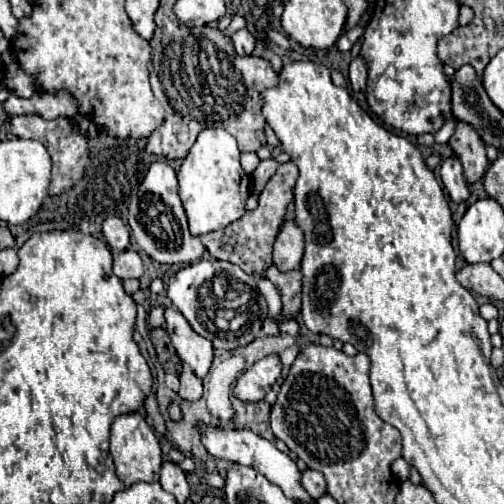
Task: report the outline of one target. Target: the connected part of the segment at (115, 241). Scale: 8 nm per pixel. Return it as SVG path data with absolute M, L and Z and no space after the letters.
M109 216L103 222L103 236L105 236L107 244L113 246L115 250L127 250L129 248L129 236L131 236L129 224L117 216Z

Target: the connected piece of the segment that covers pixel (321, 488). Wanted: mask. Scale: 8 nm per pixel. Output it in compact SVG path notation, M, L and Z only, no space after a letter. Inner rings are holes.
M309 468L301 472L301 486L307 490L307 494L311 498L319 498L327 490L327 484L325 484L323 474L317 472L317 470L309 470Z

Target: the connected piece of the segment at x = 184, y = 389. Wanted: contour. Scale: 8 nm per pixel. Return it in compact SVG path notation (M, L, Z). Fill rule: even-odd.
M187 364L183 366L183 370L179 374L179 382L181 382L181 386L179 386L179 392L177 394L183 400L199 400L201 398L203 384L201 384L201 380L195 376L195 372Z

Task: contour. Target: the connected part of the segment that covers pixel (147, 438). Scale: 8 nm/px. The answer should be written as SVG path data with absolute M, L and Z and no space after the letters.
M129 412L115 418L111 426L111 456L113 456L115 472L125 486L131 486L135 482L159 480L159 470L163 464L159 440L155 438L153 428L145 422L145 418L139 412Z

